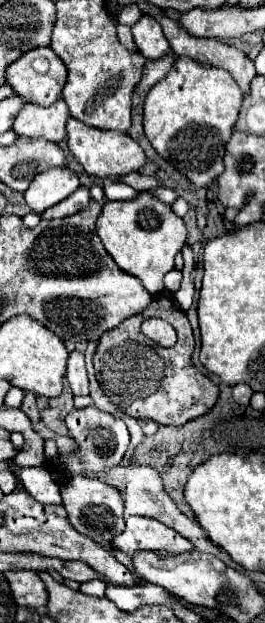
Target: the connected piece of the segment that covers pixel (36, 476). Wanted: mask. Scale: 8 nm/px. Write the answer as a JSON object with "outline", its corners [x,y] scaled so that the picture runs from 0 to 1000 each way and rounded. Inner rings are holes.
{"outline":[[[109,750],[64,756],[72,769],[94,778],[94,788],[132,801],[155,804],[162,811],[230,811],[230,791],[223,778],[200,772],[192,759],[177,750]]]}

